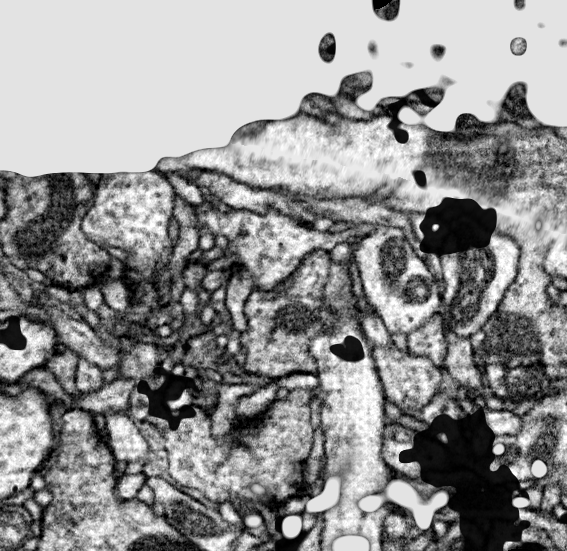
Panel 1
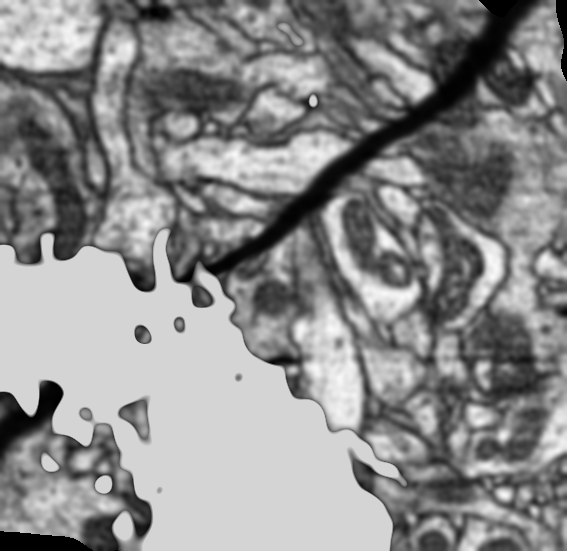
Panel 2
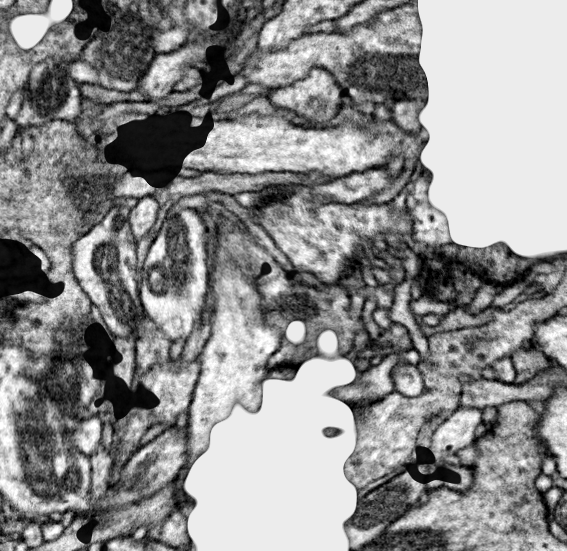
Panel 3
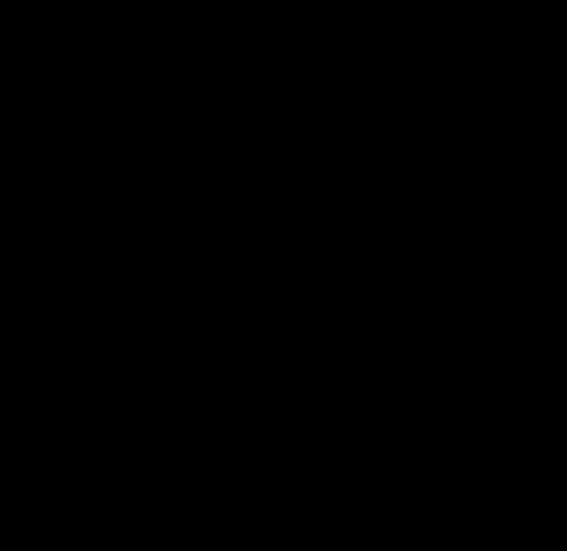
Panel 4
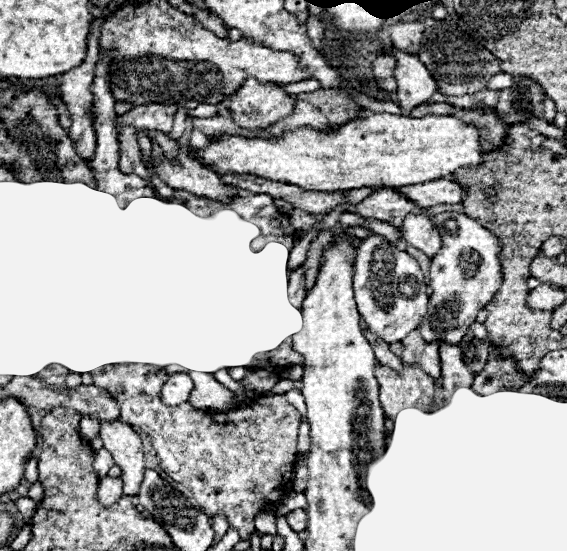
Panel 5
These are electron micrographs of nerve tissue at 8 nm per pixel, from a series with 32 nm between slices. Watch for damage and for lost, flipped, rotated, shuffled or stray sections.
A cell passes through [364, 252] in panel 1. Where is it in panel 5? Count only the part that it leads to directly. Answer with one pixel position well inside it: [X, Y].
[393, 299]

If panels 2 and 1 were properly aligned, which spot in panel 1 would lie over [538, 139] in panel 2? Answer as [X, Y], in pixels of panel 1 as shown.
[541, 143]

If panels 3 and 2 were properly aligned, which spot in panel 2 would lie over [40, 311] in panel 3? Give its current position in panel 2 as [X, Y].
[542, 318]

